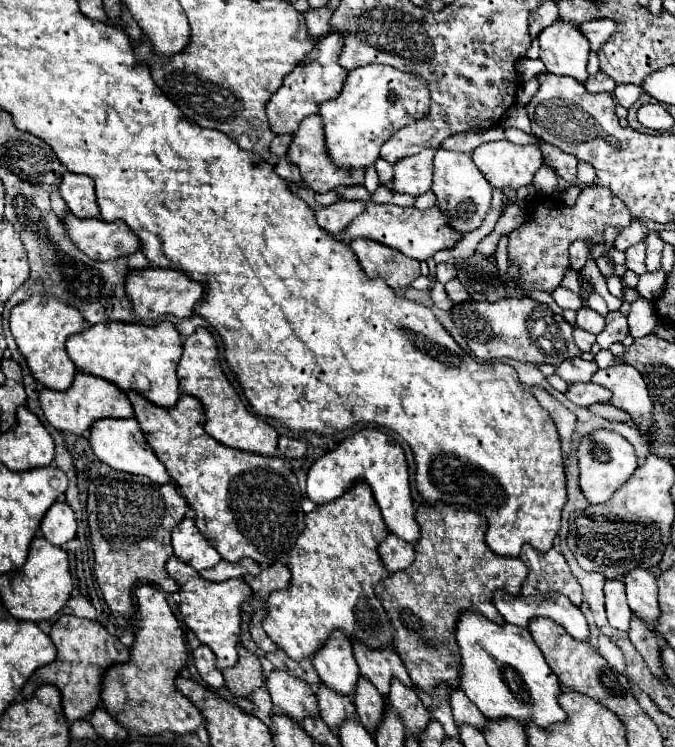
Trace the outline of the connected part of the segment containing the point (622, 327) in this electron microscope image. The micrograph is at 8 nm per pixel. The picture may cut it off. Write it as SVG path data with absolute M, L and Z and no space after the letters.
M613 311L607 313L607 325L605 329L599 333L597 341L601 345L601 349L609 349L611 343L615 341L623 341L629 335L629 325L627 325L627 317L621 311Z

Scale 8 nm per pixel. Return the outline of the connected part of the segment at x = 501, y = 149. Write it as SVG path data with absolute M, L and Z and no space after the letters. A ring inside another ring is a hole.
M489 141L471 153L477 169L495 189L519 189L529 185L543 165L541 149L535 145L513 145L511 141Z

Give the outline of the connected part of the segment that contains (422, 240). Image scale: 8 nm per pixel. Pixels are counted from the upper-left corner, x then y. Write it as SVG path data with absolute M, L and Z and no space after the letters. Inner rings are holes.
M367 203L365 211L339 235L339 239L357 239L357 237L367 237L375 239L379 243L385 243L403 255L417 259L417 261L427 261L431 259L437 251L441 249L453 249L461 239L463 233L451 227L451 219L447 219L445 211L441 211L437 205L431 207L429 211L421 211L417 207L399 207L399 205L377 205L377 203Z

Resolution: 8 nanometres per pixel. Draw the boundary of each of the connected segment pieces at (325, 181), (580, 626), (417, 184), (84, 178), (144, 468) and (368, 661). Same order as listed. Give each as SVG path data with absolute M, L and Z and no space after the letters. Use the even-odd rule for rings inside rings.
M309 115L301 121L301 127L293 133L293 141L289 145L287 157L293 165L297 165L301 169L305 183L315 193L327 193L327 191L331 191L333 187L339 187L339 185L361 185L363 183L365 169L343 169L343 167L337 167L335 163L331 163L331 159L325 151L325 139L323 139L319 115Z
M503 591L493 595L493 603L503 619L511 625L527 629L533 617L549 617L559 623L573 639L587 641L589 627L587 619L579 607L575 607L567 597L553 595L553 597L513 597Z
M429 147L425 148L425 151L417 153L417 155L399 159L393 165L393 169L395 169L395 175L393 175L395 191L409 193L413 197L429 191L431 189L431 171L433 175L433 160L436 151L435 148ZM425 163L431 168L421 169Z
M65 173L59 183L61 197L65 199L69 211L75 217L89 219L99 217L99 207L95 201L95 187L93 179L89 175L77 175L77 173Z
M131 417L131 419L99 419L99 421L93 423L89 433L91 433L89 443L91 443L93 453L97 455L99 461L107 463L109 467L113 467L117 471L123 471L123 473L145 475L153 483L161 483L161 485L171 481L165 465L155 457L155 453L149 447L145 435L141 433L141 427L139 427L135 417Z
M353 643L353 653L359 665L361 677L369 679L383 697L389 695L389 687L393 679L405 683L405 687L413 687L413 681L407 675L405 665L395 651L389 651L389 649L373 651L369 647Z

